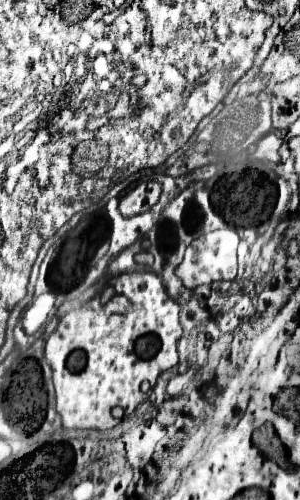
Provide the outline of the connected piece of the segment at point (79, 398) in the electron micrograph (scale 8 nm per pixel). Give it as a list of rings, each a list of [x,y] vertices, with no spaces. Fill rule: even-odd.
[[[128,272],[128,274],[118,274],[110,280],[110,286],[114,288],[114,296],[112,300],[106,304],[106,306],[100,306],[100,298],[92,298],[90,302],[86,302],[82,308],[78,310],[72,310],[68,312],[66,316],[60,318],[58,322],[58,328],[50,334],[50,338],[46,340],[46,360],[50,362],[52,366],[52,372],[54,372],[54,388],[56,388],[56,410],[58,414],[62,416],[62,426],[64,428],[74,428],[78,430],[110,430],[118,424],[118,420],[112,416],[112,408],[114,406],[120,406],[124,408],[126,412],[134,412],[138,404],[142,404],[148,394],[140,390],[142,382],[148,382],[150,388],[156,384],[156,378],[160,376],[160,372],[164,370],[170,370],[178,364],[178,352],[176,352],[176,344],[182,336],[182,326],[178,322],[178,312],[180,312],[180,306],[166,294],[166,288],[160,280],[160,276],[156,276],[154,272]]]

